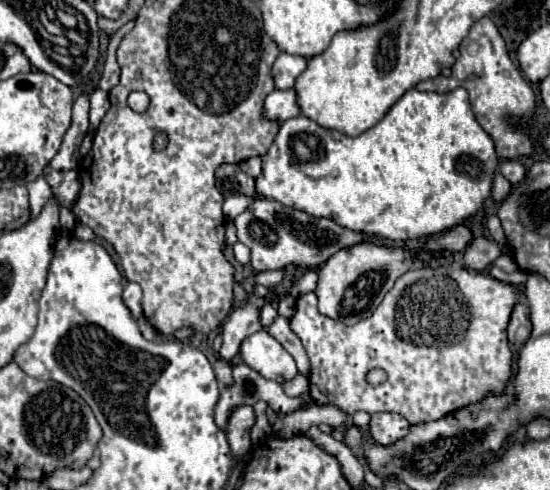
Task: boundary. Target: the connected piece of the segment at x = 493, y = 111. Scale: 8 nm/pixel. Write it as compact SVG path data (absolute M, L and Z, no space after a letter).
M484 16L472 26L468 38L460 44L460 54L462 56L452 66L450 76L438 76L438 78L418 82L416 88L426 92L450 92L458 86L466 86L470 92L470 104L472 104L474 116L478 124L484 128L484 132L492 136L498 158L510 160L510 158L532 154L534 150L530 140L532 136L524 128L516 130L510 118L528 118L532 114L534 92L530 84L522 78L518 68L512 64L506 44L490 18Z

